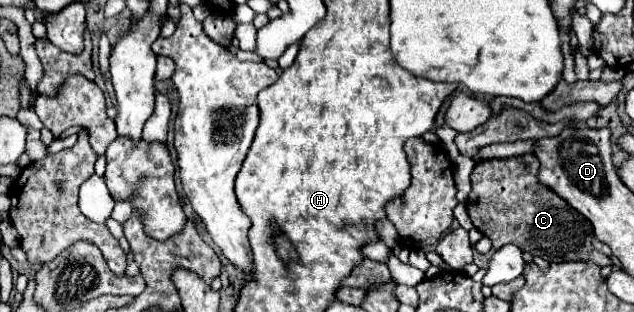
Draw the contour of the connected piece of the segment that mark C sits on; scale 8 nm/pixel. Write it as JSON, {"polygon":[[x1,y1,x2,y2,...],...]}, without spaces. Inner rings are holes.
{"polygon":[[534,155,478,161,470,175,472,191,466,201,466,209,474,227,492,241,494,249,500,249,506,243,514,243,522,251,546,257,550,263,592,261,600,267,612,265,610,257,592,247,590,241,594,233,590,221,582,217,574,207,570,207,562,197,558,197,552,189,546,189,546,185,538,181,538,167,540,161],[508,171,512,171,512,179,508,179]]}

